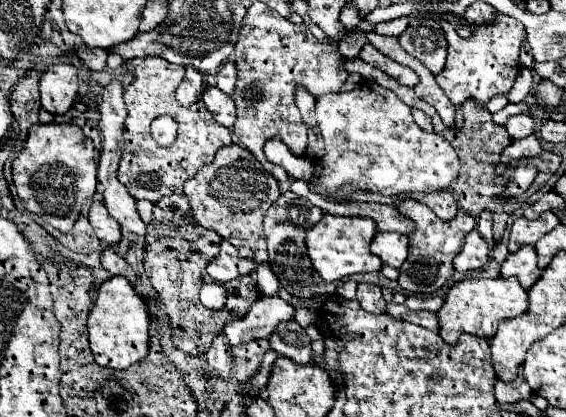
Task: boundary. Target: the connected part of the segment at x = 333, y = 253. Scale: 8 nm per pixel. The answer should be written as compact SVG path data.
M325 215L315 227L311 227L305 235L305 245L307 245L307 255L313 263L313 269L321 275L323 281L341 281L347 275L353 273L369 273L369 271L379 271L383 261L371 255L369 245L371 239L375 237L375 223L371 219L363 217L333 217Z

